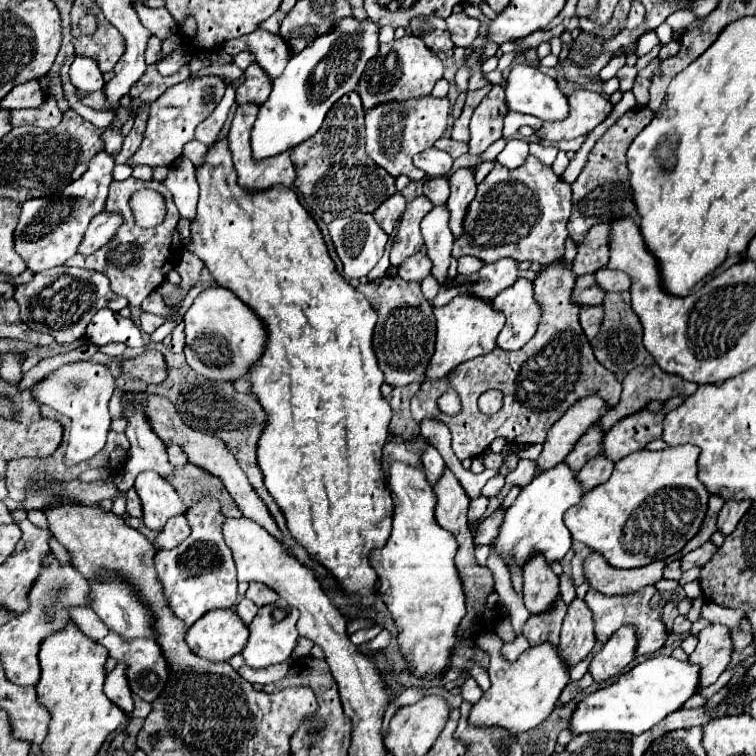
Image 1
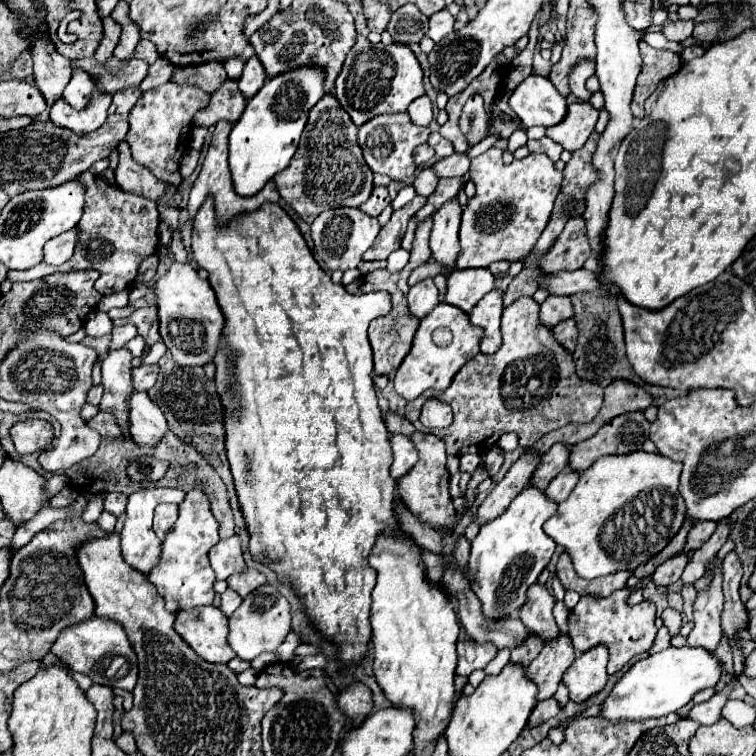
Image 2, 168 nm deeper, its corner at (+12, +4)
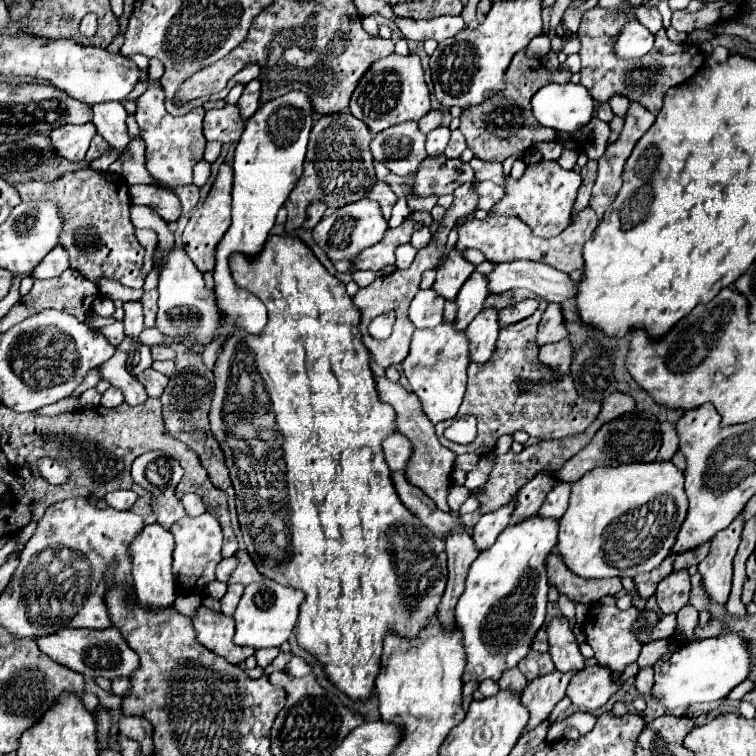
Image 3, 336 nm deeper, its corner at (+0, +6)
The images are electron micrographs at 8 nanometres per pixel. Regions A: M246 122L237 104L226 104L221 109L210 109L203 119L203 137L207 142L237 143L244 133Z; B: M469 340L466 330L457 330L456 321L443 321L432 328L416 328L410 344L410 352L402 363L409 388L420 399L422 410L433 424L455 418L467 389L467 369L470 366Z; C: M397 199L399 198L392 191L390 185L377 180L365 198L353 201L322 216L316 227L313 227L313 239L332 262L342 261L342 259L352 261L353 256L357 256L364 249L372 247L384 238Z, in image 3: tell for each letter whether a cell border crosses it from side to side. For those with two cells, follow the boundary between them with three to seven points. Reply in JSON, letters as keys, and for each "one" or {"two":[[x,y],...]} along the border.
{"A":"one","B":"one","C":{"two":[[366,197],[376,202],[381,214],[388,220]]}}

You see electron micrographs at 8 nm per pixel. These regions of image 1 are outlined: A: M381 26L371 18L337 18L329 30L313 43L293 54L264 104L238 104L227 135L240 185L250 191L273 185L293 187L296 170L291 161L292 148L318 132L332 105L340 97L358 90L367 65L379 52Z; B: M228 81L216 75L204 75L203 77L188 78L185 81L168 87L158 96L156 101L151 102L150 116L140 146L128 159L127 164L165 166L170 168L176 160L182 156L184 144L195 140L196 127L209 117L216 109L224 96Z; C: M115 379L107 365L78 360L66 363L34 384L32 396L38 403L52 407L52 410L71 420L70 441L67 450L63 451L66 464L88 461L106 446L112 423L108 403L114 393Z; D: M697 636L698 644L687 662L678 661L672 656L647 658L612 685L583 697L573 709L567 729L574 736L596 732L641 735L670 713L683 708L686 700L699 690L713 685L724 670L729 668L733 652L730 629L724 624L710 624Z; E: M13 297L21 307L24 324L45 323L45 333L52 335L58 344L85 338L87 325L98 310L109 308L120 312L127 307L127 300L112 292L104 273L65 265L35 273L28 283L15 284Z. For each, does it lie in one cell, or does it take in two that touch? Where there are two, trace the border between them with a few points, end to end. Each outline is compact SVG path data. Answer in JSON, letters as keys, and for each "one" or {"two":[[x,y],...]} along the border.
{"A":{"two":[[261,104],[250,131],[251,153],[256,158],[266,158],[291,148]]},"B":"one","C":"one","D":{"two":[[687,662],[694,664],[698,668],[698,690]]},"E":"one"}

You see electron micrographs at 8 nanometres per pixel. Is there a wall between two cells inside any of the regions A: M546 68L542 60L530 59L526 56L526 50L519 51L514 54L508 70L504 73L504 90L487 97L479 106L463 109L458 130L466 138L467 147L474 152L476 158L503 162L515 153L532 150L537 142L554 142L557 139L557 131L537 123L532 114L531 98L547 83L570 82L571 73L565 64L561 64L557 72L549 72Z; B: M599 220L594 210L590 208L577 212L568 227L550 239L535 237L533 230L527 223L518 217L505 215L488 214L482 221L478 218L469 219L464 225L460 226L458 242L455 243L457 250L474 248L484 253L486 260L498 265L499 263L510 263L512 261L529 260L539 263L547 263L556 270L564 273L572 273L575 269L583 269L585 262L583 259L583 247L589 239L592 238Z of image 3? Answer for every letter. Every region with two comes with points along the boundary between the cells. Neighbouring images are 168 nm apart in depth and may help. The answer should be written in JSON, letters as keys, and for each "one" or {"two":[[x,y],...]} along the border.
{"A":"one","B":"one"}

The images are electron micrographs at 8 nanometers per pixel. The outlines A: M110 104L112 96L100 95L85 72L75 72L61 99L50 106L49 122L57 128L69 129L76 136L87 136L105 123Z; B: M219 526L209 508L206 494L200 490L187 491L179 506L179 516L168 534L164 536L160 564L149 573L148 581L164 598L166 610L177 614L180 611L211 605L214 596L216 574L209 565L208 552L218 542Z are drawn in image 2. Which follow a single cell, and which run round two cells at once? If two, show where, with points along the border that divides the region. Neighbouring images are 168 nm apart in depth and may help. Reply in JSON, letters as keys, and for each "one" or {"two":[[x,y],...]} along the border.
{"A":{"two":[[94,85],[90,103],[84,108],[76,109],[61,99]]},"B":"one"}

